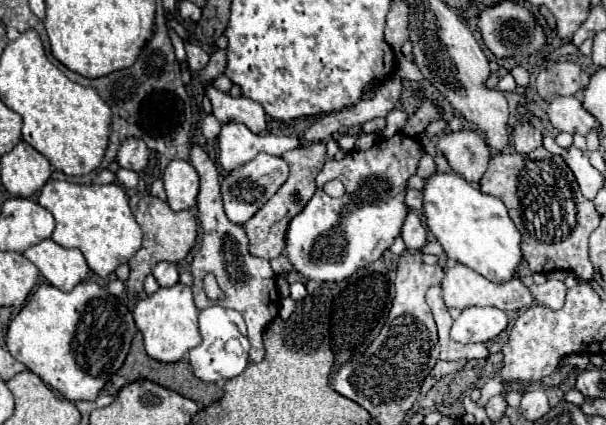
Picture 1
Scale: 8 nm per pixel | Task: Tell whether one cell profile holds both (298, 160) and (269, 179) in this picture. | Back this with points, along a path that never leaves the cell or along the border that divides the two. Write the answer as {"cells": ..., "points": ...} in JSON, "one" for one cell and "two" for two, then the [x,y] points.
{"cells":"two","points":[[254,216],[258,209],[278,192],[278,189],[282,187],[290,176],[290,166],[282,159],[282,156]]}

